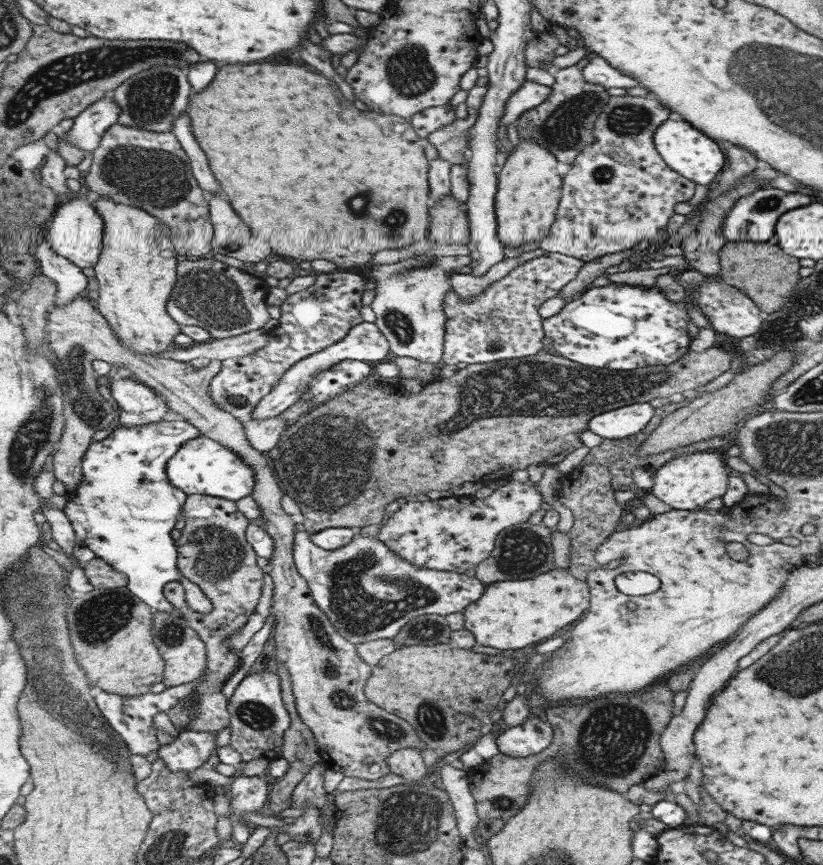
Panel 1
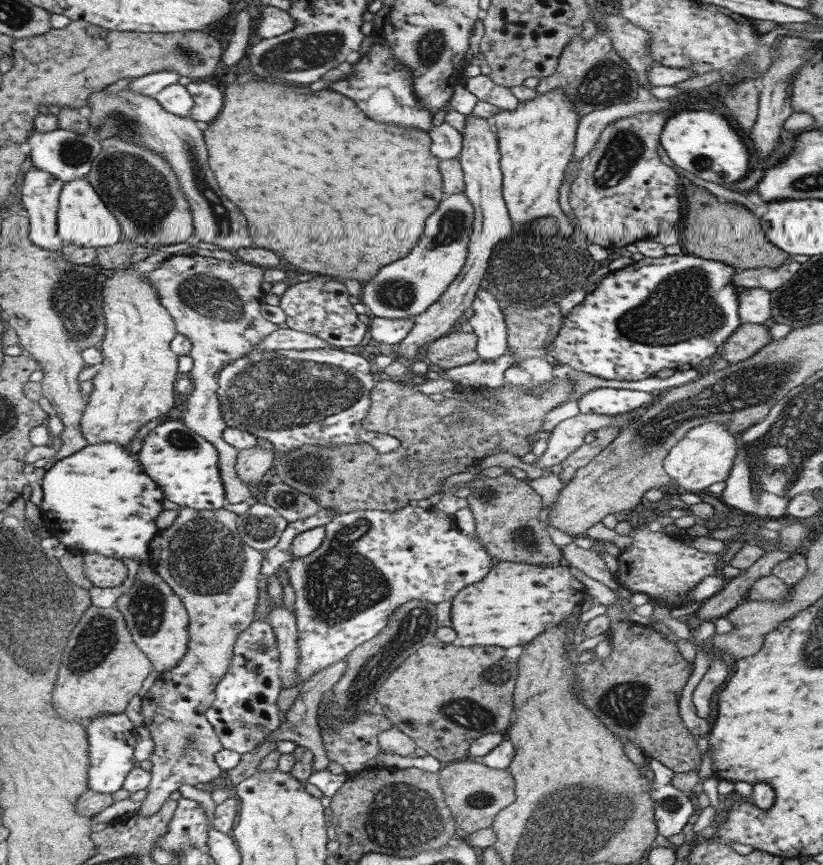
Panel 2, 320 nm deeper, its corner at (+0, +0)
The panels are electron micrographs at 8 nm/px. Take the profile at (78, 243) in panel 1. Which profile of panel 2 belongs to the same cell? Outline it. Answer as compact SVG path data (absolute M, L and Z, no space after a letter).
M87 178L65 183L58 210L58 236L65 245L111 247L123 240L122 224Z

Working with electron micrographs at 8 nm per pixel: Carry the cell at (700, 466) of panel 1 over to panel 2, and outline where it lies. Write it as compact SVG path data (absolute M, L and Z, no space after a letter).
M703 423L690 428L667 452L662 467L671 483L685 492L698 494L715 482L727 478L738 447L739 434L728 431L723 423Z

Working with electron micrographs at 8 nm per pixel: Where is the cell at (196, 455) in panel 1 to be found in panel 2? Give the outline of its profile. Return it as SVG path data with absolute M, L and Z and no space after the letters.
M163 420L147 433L138 456L141 457L146 474L157 481L166 499L179 508L213 510L223 508L229 501L226 498L218 449L185 422Z

